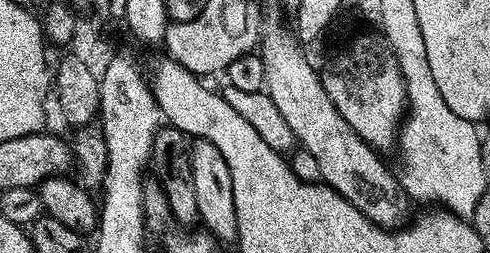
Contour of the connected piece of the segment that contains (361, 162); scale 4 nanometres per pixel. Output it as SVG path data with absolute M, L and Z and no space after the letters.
M275 22L266 23L261 35L265 93L271 97L273 104L277 104L289 128L293 128L296 143L304 146L308 156L315 161L320 174L318 177L326 185L345 196L345 200L349 200L349 204L353 204L353 208L357 208L357 212L361 212L375 226L402 227L408 221L407 213L413 205L402 181L379 159L382 157L375 149L361 140L353 128L349 128L349 120L345 120L345 116L337 112L333 100L329 100L320 71L311 67L302 49L306 50L294 33L287 34L286 28Z

